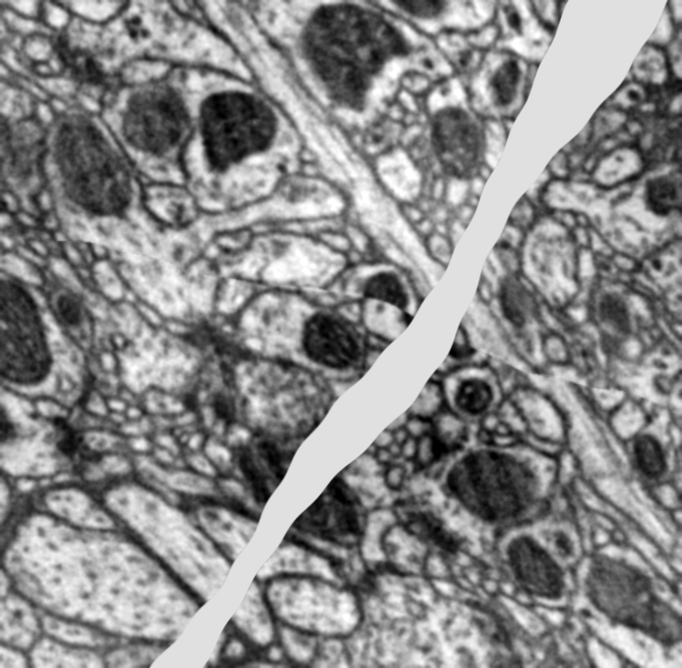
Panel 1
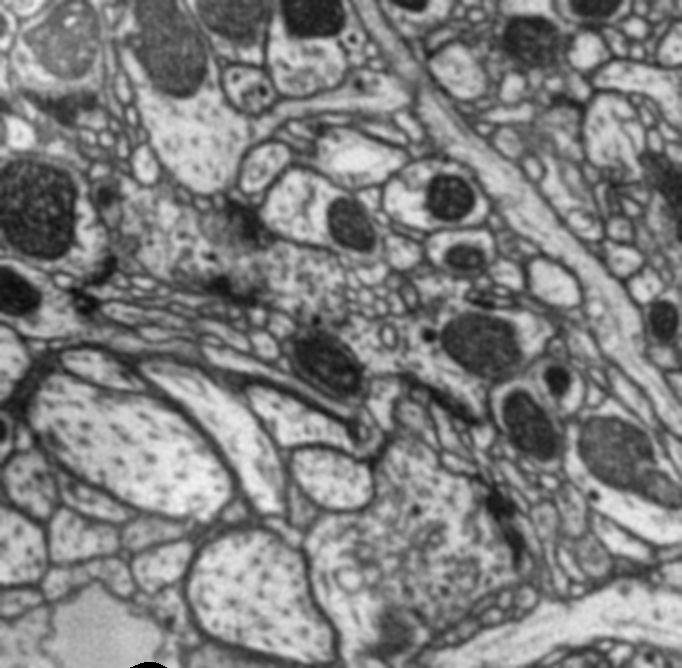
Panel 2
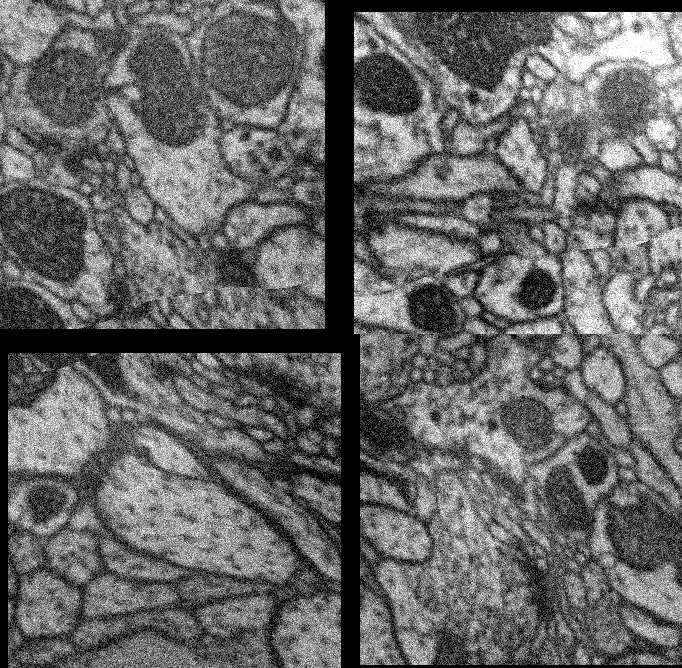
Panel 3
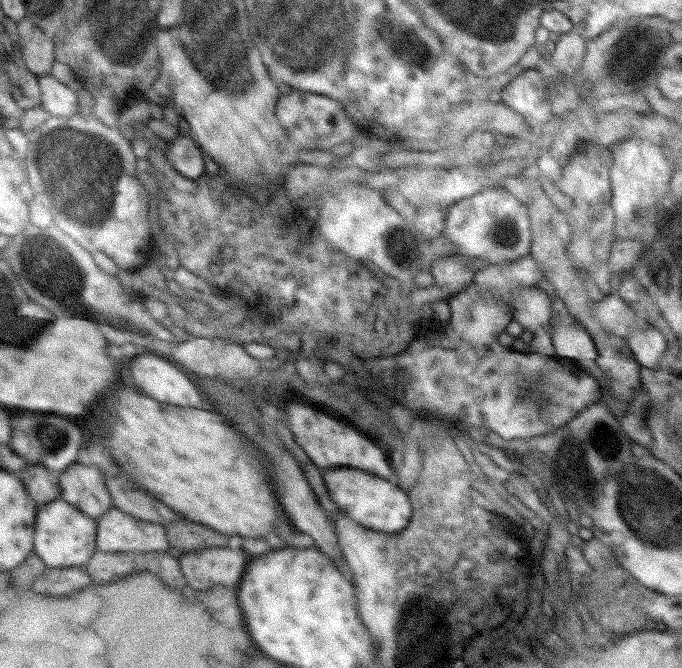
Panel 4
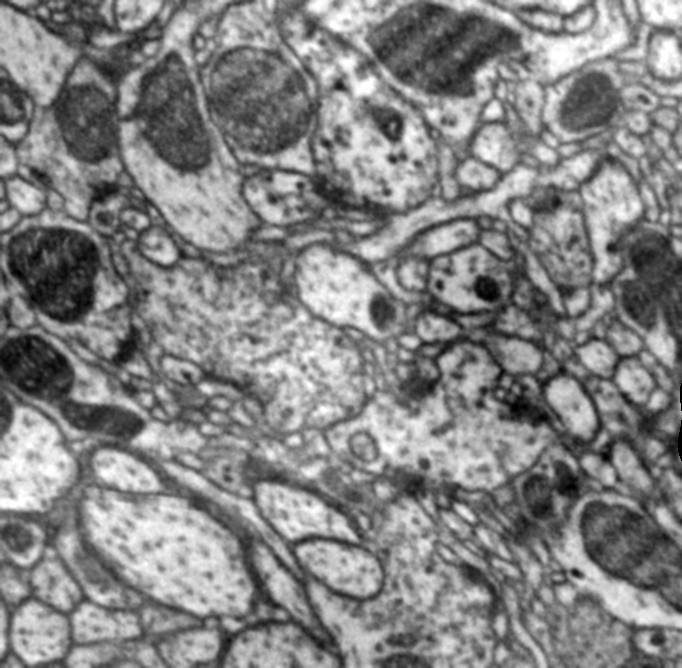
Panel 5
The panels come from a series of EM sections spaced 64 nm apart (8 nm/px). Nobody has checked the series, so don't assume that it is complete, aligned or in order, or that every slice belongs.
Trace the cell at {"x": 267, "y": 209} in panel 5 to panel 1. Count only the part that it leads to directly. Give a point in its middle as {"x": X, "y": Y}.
{"x": 175, "y": 206}

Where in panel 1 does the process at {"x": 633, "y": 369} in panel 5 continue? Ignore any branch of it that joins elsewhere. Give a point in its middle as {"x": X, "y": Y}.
{"x": 630, "y": 420}

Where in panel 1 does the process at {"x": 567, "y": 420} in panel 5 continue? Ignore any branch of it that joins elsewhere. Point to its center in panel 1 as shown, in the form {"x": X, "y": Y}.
{"x": 543, "y": 419}

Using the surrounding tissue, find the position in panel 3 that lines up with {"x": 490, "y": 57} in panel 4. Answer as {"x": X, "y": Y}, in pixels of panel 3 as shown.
{"x": 482, "y": 103}

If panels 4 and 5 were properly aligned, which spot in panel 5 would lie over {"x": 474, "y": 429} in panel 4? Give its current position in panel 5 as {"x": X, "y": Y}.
{"x": 436, "y": 485}

